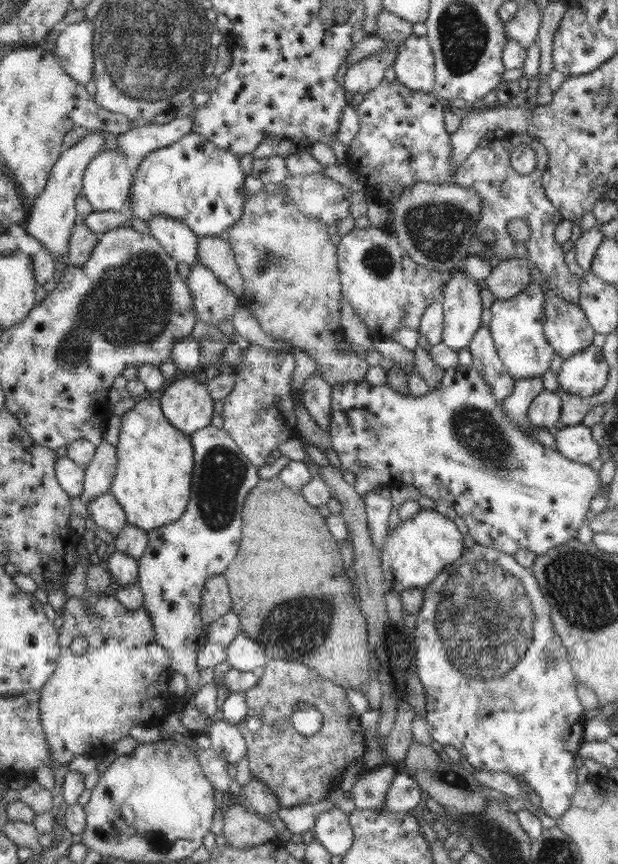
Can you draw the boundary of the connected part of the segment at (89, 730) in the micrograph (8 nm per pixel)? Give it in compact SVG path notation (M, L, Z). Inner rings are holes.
M100 595L96 604L92 605L88 601L78 598L69 597L65 602L63 625L57 629L59 633L60 656L57 662L57 668L50 676L50 679L40 691L40 700L38 709L40 709L40 725L44 729L44 738L49 744L51 750L51 768L54 770L57 766L66 765L76 758L76 755L86 754L92 758L98 759L101 756L109 754L113 749L112 746L118 740L129 735L129 731L134 726L150 727L158 726L166 714L172 714L182 703L181 698L170 694L168 691L168 680L173 674L174 669L170 667L170 655L166 649L162 649L155 641L154 627L151 618L146 612L146 609L141 606L138 610L130 610L113 595Z

